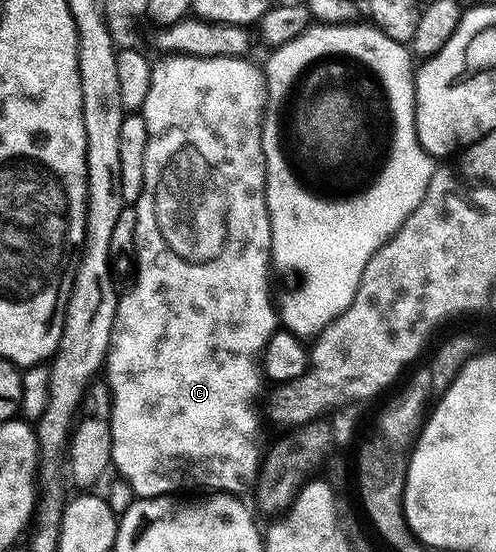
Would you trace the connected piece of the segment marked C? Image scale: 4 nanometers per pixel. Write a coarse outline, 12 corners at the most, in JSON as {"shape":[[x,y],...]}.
{"shape":[[249,57],[152,66],[106,353],[138,498],[260,469],[270,294]]}

